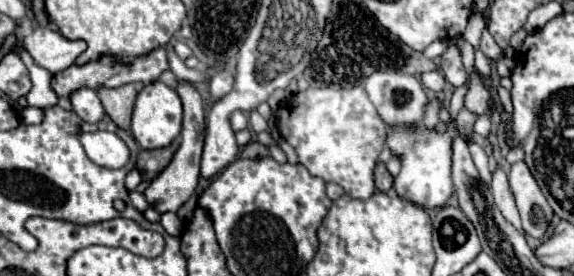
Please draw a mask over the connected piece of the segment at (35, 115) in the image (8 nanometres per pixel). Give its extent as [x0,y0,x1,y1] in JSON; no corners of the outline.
[20,107,44,125]

